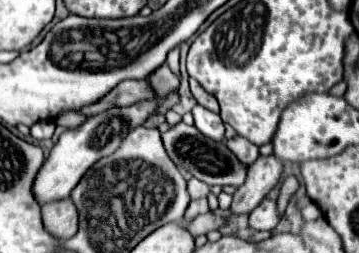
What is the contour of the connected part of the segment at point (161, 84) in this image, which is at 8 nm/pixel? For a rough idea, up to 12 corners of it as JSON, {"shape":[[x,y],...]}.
{"shape":[[161,64],[147,76],[155,100],[111,108],[59,136],[33,194],[69,198],[83,174],[179,90]]}

